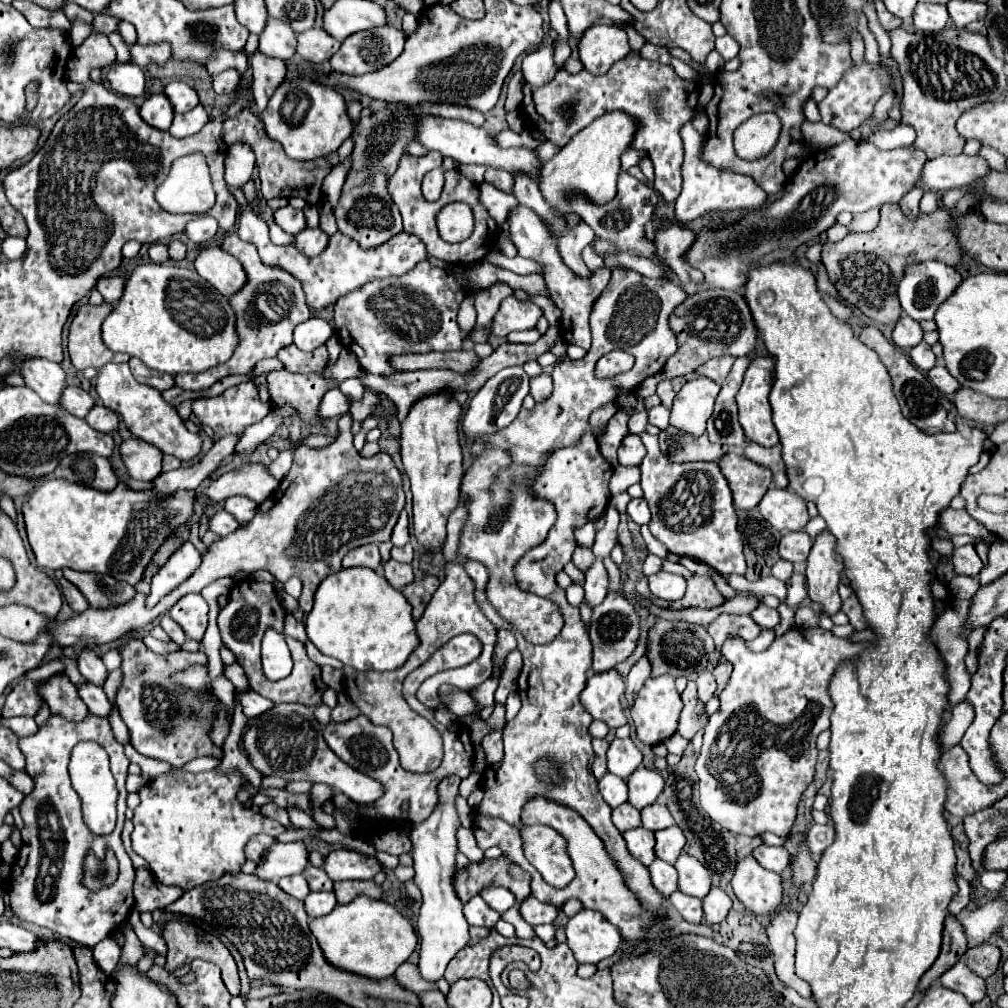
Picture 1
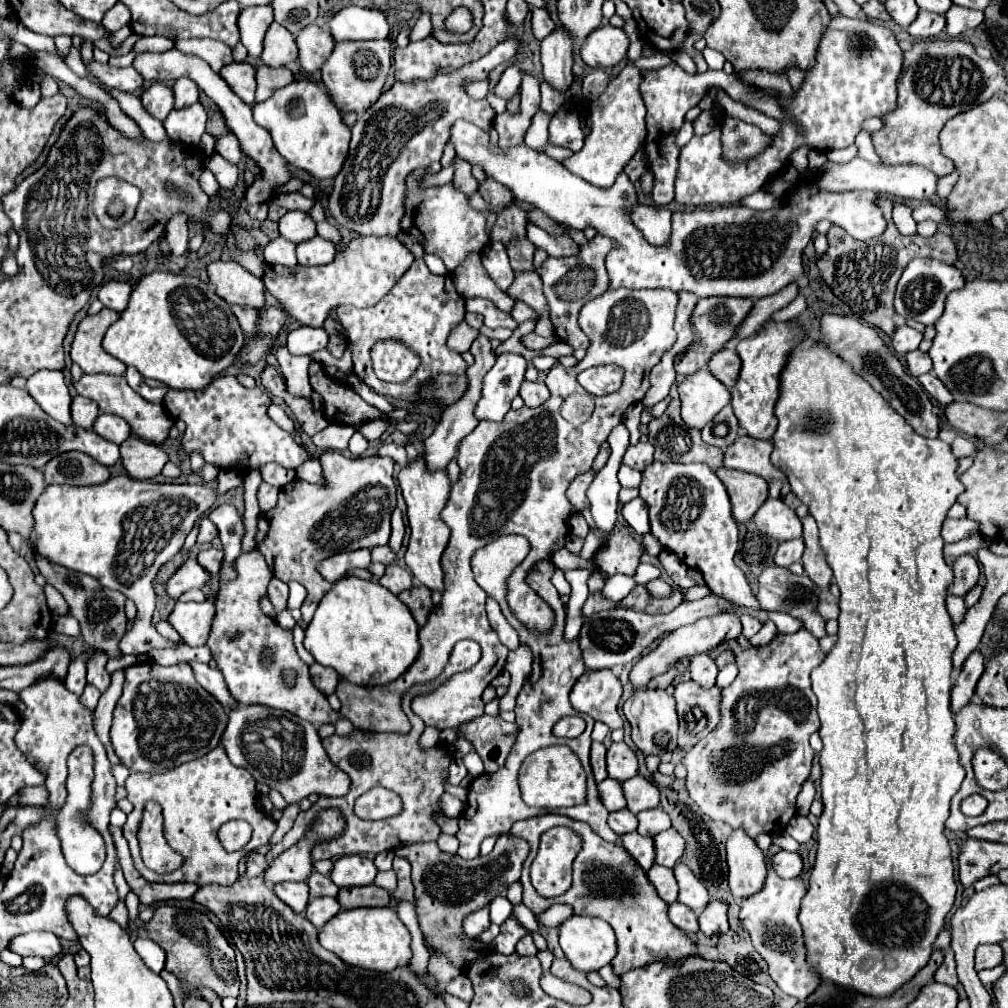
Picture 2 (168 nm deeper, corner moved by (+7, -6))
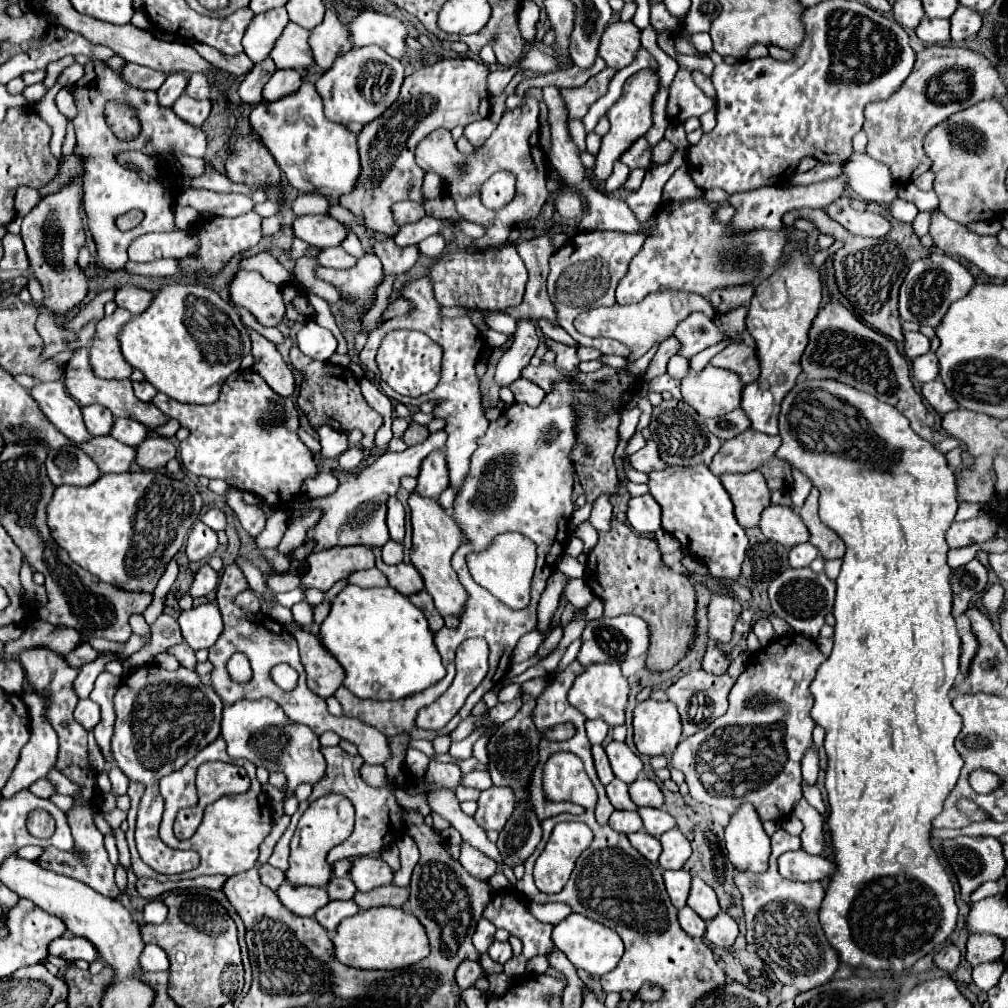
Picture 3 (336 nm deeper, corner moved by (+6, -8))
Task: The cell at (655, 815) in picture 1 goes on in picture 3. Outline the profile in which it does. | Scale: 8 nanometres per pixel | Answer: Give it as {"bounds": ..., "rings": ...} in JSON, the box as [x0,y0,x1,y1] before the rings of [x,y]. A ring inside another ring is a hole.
{"bounds":[638,808,676,838],"rings":[[[638,808],[638,814],[644,822],[644,830],[654,838],[660,838],[664,832],[676,826],[674,818],[664,808]]]}

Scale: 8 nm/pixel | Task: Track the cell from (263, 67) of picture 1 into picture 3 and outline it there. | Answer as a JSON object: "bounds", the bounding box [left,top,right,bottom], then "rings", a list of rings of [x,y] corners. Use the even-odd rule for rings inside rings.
{"bounds":[262,68,302,102],"rings":[[[290,68],[276,70],[272,74],[272,78],[268,80],[268,84],[264,86],[262,96],[264,96],[266,102],[274,102],[274,100],[278,100],[278,98],[282,98],[282,96],[286,96],[290,92],[296,92],[300,88],[300,84],[302,84],[300,72],[290,70]]]}

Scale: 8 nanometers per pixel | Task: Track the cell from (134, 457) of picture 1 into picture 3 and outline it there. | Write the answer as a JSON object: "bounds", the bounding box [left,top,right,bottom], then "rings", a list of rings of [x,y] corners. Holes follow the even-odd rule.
{"bounds":[136,436,176,470],"rings":[[[148,436],[142,444],[136,446],[136,464],[142,470],[160,470],[174,456],[176,456],[174,444],[162,436]]]}

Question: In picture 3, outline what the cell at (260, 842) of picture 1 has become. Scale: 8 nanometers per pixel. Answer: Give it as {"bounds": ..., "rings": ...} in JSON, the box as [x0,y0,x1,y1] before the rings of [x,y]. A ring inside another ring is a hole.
{"bounds":[256,862,284,890],"rings":[[[256,862],[256,868],[258,868],[258,874],[260,874],[260,880],[264,886],[268,886],[270,890],[276,890],[282,882],[284,882],[284,872],[270,866],[270,864],[260,864]]]}

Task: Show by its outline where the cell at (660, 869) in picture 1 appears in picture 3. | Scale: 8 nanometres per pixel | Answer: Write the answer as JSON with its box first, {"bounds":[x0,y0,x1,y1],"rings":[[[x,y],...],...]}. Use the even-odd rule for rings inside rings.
{"bounds":[664,870,690,908],"rings":[[[666,870],[664,872],[664,884],[666,884],[666,892],[670,896],[670,902],[676,908],[686,906],[686,898],[688,898],[688,890],[690,890],[690,874],[686,870]]]}

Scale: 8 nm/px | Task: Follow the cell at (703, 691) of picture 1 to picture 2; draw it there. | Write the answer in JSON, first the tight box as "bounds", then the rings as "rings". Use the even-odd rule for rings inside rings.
{"bounds":[689,654,719,686],"rings":[[[697,654],[689,662],[689,672],[691,672],[691,678],[701,686],[713,686],[719,668],[709,654]]]}

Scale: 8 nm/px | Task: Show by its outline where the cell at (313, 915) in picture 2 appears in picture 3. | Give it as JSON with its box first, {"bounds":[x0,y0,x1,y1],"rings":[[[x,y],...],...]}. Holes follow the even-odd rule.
{"bounds":[314,900,358,934],"rings":[[[338,900],[338,902],[330,902],[330,904],[326,904],[326,906],[322,906],[316,914],[314,914],[314,918],[332,934],[334,930],[336,930],[336,926],[344,920],[344,918],[348,918],[348,916],[354,916],[358,912],[358,906],[352,902],[352,900],[348,900],[348,902],[342,902],[342,900]]]}

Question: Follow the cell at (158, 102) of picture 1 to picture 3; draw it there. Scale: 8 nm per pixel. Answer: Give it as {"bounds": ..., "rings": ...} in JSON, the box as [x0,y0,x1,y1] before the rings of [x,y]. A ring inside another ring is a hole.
{"bounds":[158,74,188,108],"rings":[[[170,74],[162,84],[162,88],[158,88],[158,102],[170,108],[178,100],[178,96],[184,92],[186,84],[188,84],[188,78],[184,74]]]}

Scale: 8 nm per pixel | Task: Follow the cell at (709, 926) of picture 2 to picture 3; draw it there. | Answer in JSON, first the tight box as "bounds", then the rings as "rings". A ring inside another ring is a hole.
{"bounds":[704,912,738,948],"rings":[[[720,912],[718,916],[714,916],[714,920],[706,922],[704,938],[714,946],[730,948],[736,936],[738,936],[738,924],[726,912]]]}

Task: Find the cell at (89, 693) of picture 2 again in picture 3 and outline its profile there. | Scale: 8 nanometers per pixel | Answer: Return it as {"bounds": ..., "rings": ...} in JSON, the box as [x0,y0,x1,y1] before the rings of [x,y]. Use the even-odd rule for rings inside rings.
{"bounds":[74,698,100,730],"rings":[[[90,698],[80,700],[76,710],[74,710],[74,718],[86,728],[86,730],[94,730],[94,726],[100,720],[100,706],[96,702],[92,702]]]}

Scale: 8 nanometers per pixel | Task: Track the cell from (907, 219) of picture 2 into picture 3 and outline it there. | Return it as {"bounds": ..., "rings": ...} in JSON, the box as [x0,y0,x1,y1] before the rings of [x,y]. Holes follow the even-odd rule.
{"bounds":[912,212,930,236],"rings":[[[918,212],[918,216],[916,216],[914,222],[912,222],[914,234],[916,234],[916,236],[924,236],[924,234],[928,234],[928,226],[930,226],[930,216],[928,216],[926,212]]]}

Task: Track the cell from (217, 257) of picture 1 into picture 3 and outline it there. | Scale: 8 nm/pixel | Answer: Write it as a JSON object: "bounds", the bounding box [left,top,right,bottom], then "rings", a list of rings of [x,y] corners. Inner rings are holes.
{"bounds":[228,270,284,326],"rings":[[[238,270],[228,292],[232,304],[250,310],[262,326],[278,326],[282,322],[284,300],[280,286],[268,282],[260,272]]]}

